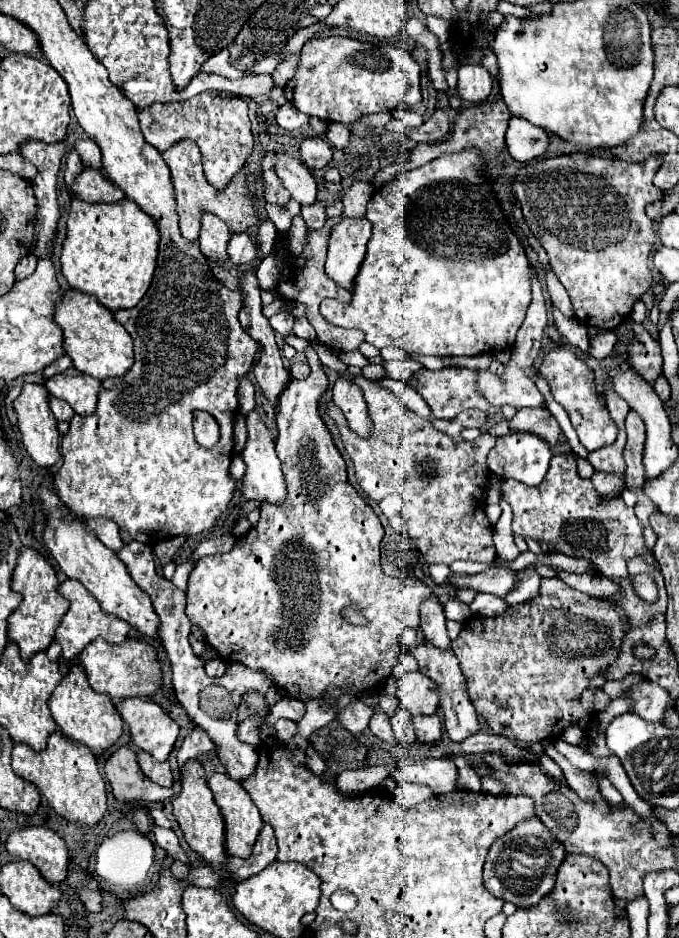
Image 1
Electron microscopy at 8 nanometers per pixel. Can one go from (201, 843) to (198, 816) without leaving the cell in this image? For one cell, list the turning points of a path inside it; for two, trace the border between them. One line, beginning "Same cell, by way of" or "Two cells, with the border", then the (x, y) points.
Same cell, by way of (203, 829)

